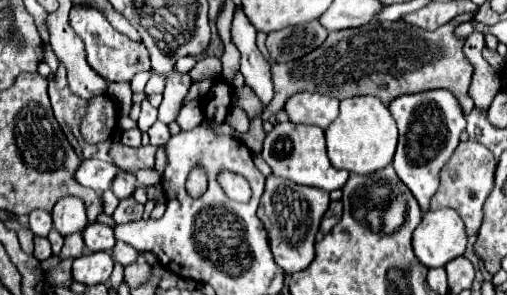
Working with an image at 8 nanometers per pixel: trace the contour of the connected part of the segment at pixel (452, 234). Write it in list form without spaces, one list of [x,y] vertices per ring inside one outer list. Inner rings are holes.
[[[452,209],[424,213],[420,225],[416,227],[416,231],[412,235],[412,247],[414,247],[418,261],[426,267],[444,267],[448,261],[464,255],[466,231],[464,231],[464,223],[462,223],[460,215]]]

